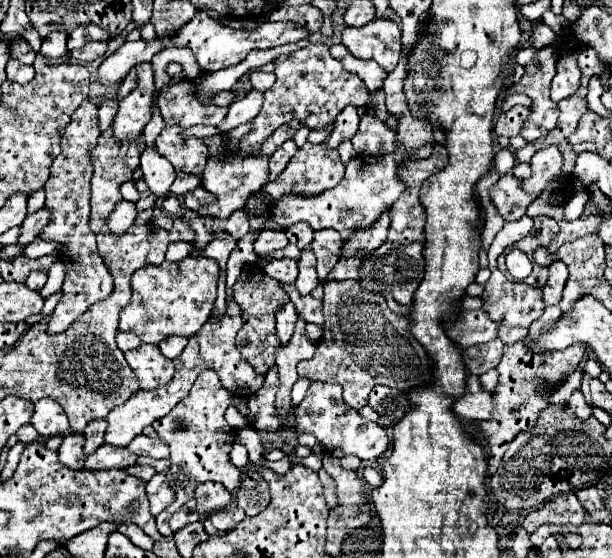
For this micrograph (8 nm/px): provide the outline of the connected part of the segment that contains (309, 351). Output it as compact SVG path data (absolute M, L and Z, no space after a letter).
M297 319L295 323L295 333L287 345L281 345L279 351L275 353L277 357L277 369L279 369L279 391L277 391L277 411L283 421L287 421L289 411L291 411L291 387L299 379L297 375L297 363L311 359L317 351L317 341L309 339L305 335L305 321Z

